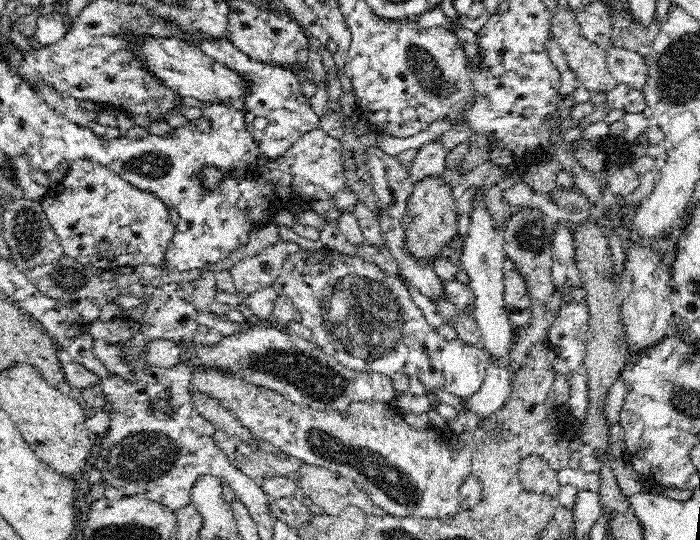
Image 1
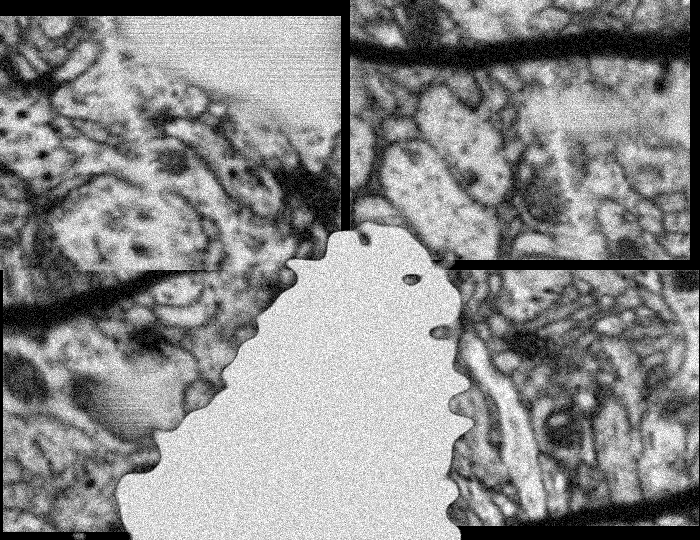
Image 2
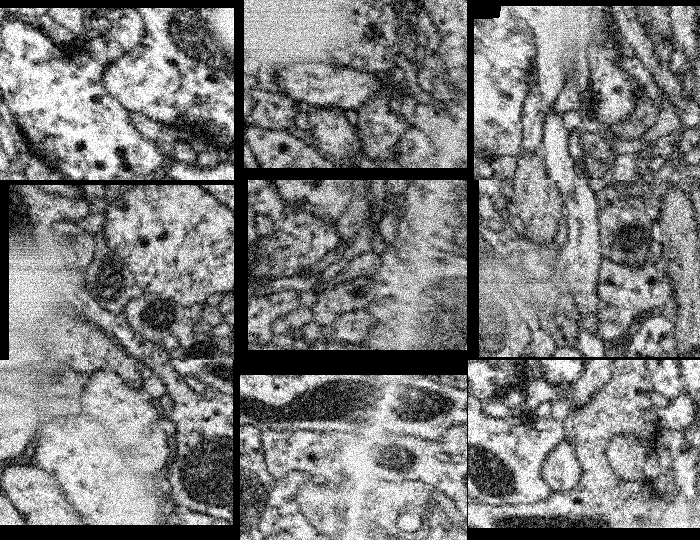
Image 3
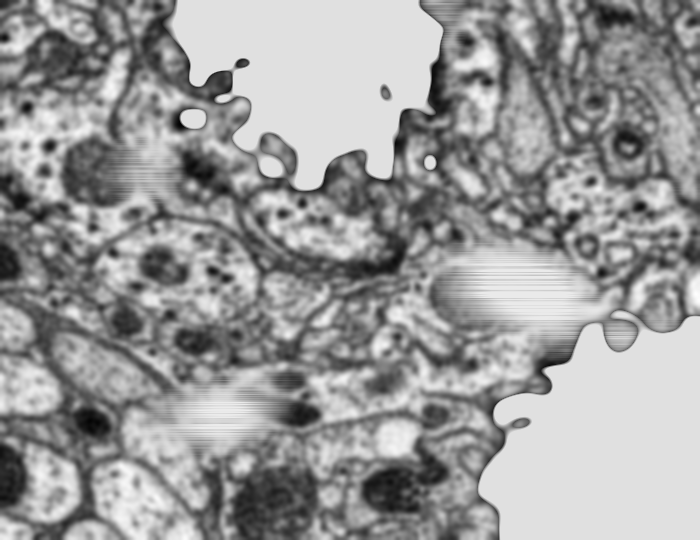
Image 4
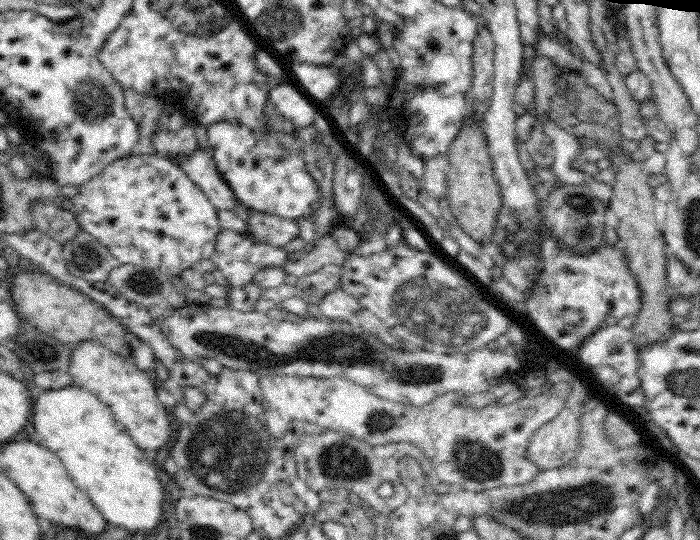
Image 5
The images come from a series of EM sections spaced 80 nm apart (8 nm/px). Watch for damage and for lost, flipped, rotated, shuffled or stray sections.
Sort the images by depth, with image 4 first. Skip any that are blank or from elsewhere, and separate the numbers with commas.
4, 5, 3, 2, 1

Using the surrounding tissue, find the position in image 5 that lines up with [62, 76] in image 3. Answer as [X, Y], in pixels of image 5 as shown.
[55, 55]

